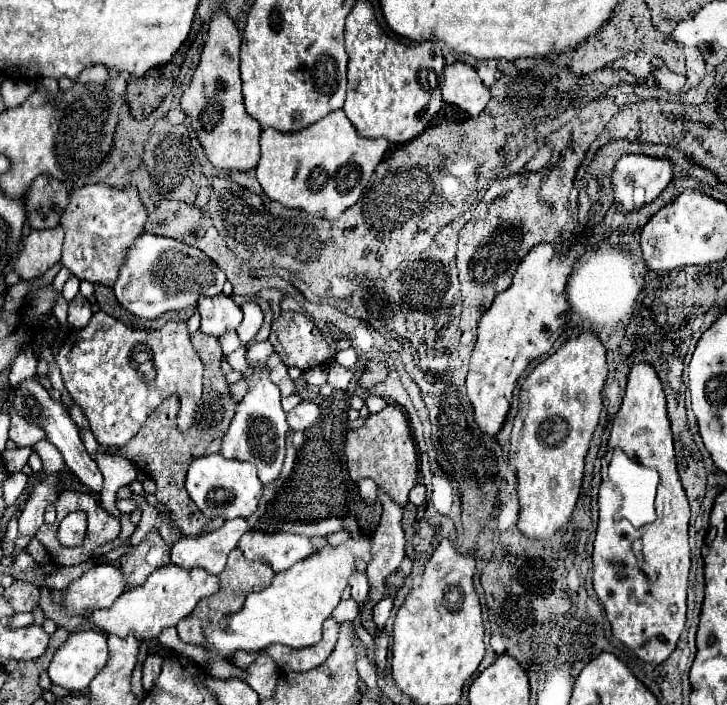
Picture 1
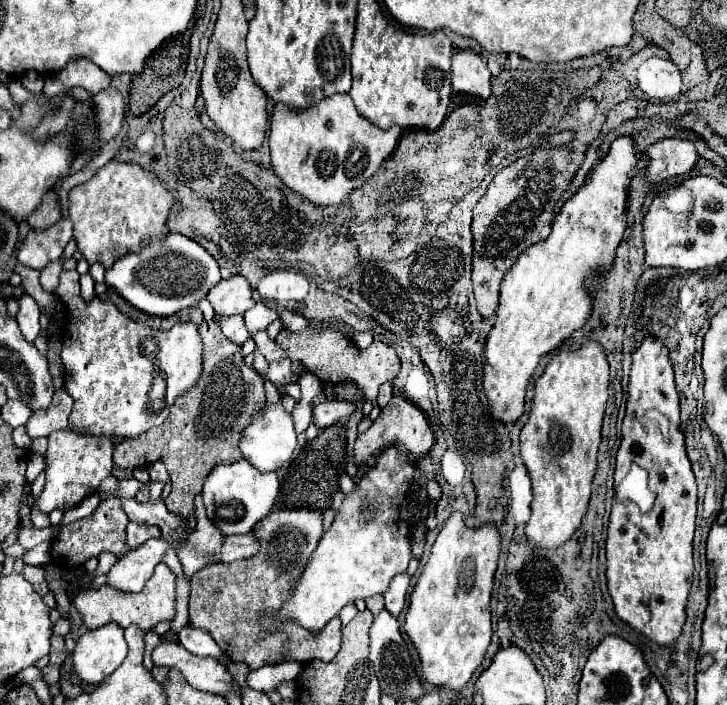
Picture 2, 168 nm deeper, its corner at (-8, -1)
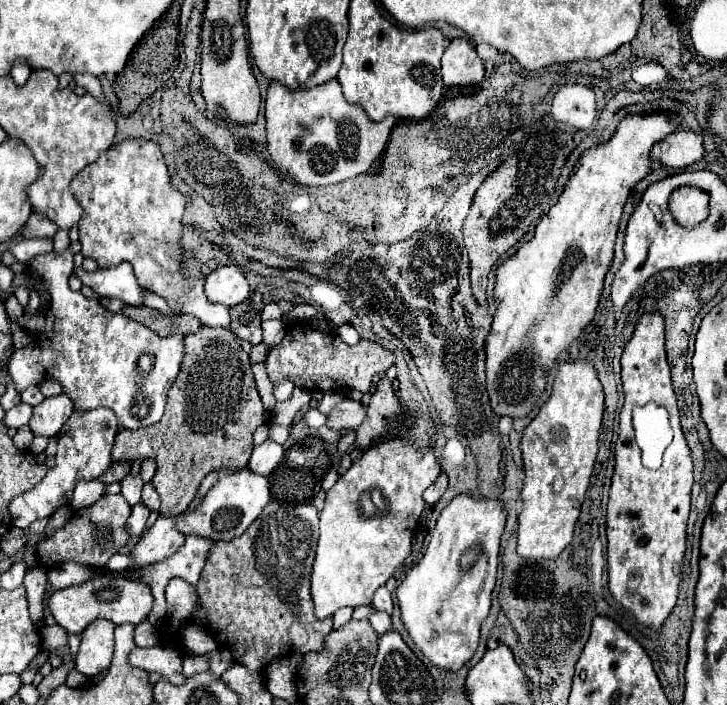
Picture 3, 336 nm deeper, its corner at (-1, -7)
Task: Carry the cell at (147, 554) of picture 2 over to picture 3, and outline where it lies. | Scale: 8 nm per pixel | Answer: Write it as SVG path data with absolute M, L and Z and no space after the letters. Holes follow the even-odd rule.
M159 514L155 524L143 534L143 538L133 548L131 568L155 564L177 552L177 548L185 542L185 534L175 528L177 516Z

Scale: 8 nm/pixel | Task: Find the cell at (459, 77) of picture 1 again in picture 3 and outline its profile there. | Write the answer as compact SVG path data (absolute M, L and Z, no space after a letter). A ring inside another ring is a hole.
M453 38L443 52L441 76L445 86L469 86L483 80L485 66L475 46L465 38Z

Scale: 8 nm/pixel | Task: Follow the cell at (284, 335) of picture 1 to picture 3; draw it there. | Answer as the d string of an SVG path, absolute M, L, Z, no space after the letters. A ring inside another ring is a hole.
M287 322L285 332L287 334L281 344L271 348L265 360L265 368L273 384L291 380L295 386L307 390L327 392L339 388L355 388L361 392L369 392L373 376L385 374L385 370L395 362L393 352L371 340L359 340L355 346L349 346L339 336L317 332L305 322Z

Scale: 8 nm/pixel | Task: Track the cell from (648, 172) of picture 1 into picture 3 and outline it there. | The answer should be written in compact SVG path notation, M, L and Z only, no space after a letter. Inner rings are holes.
M675 130L651 148L651 158L669 168L687 168L703 154L703 134L693 130Z

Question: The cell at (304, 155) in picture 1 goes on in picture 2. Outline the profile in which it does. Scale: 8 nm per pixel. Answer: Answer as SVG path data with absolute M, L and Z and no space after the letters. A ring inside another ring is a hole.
M334 94L308 110L288 110L284 104L276 104L268 142L272 168L284 186L316 206L336 206L374 176L378 166L394 152L400 136L398 126L380 130L362 118L348 94Z

